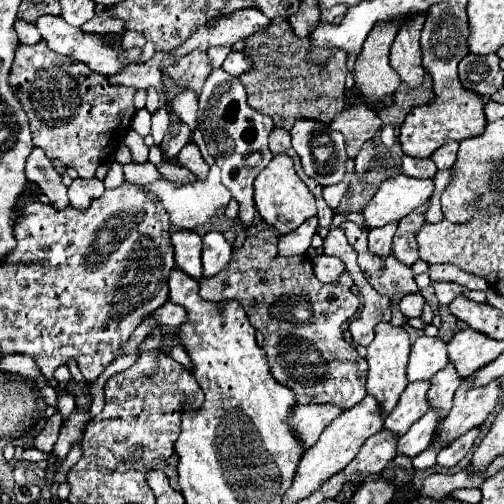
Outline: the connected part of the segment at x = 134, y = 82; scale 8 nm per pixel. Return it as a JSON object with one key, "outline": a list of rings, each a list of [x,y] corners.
{"outline":[[[158,52],[144,64],[128,64],[118,74],[108,76],[108,82],[118,86],[130,86],[136,90],[146,90],[150,86],[160,90],[160,78],[162,78],[160,66],[164,60],[170,60],[170,56],[166,56],[166,52]]]}

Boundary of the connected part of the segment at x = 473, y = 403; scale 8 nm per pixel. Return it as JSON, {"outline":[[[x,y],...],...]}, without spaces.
{"outline":[[[472,378],[462,380],[462,384],[460,384],[458,390],[456,390],[454,406],[452,406],[450,414],[448,414],[446,420],[442,422],[442,426],[440,426],[440,430],[438,430],[434,442],[430,444],[430,448],[428,448],[424,454],[418,454],[418,456],[414,458],[414,468],[416,468],[416,470],[422,470],[422,468],[434,466],[438,452],[440,452],[444,446],[448,446],[450,442],[454,442],[458,436],[462,436],[464,432],[468,432],[470,428],[480,426],[480,424],[486,420],[486,416],[496,408],[496,404],[500,402],[500,396],[502,396],[502,392],[500,392],[500,382],[498,382],[498,380],[492,380],[492,382],[484,384],[484,386],[474,386],[474,380],[472,380]]]}

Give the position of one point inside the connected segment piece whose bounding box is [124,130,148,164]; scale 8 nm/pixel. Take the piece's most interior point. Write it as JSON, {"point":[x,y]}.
{"point":[139,150]}

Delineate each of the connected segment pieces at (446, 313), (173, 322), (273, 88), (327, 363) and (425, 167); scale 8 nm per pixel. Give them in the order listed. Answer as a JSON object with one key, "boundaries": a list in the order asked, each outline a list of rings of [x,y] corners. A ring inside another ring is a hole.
{"boundaries":[[[[440,306],[440,316],[442,316],[442,326],[440,326],[440,332],[438,336],[444,340],[444,342],[450,342],[452,336],[462,330],[466,324],[462,324],[458,318],[452,316],[452,312],[448,310],[448,306]]],[[[168,302],[162,310],[158,312],[152,312],[152,316],[158,318],[158,324],[164,324],[164,326],[172,326],[172,328],[178,328],[182,324],[188,322],[188,314],[182,306],[174,304],[174,302]]],[[[286,18],[274,20],[270,28],[248,38],[246,52],[250,52],[250,56],[254,58],[254,68],[242,74],[240,82],[248,92],[248,104],[260,114],[270,116],[274,120],[274,126],[278,128],[290,130],[298,118],[310,118],[310,120],[320,120],[324,124],[330,124],[344,110],[344,80],[348,74],[346,54],[336,52],[336,58],[332,58],[328,64],[316,66],[308,60],[308,48],[310,48],[310,38],[298,38]]],[[[262,230],[256,234],[248,234],[244,244],[232,252],[230,264],[212,278],[200,280],[200,296],[206,302],[230,302],[236,300],[250,320],[250,324],[264,334],[264,352],[270,362],[270,370],[274,378],[292,388],[298,396],[298,404],[338,404],[348,410],[358,404],[366,396],[366,372],[368,364],[358,352],[344,340],[342,324],[354,316],[360,306],[358,296],[350,292],[352,280],[348,272],[336,284],[322,284],[312,270],[312,262],[306,256],[284,258],[276,252],[278,236],[272,230]]],[[[406,156],[402,160],[402,172],[406,176],[412,176],[412,178],[430,178],[430,180],[434,180],[438,168],[434,166],[434,162],[430,158],[412,158],[412,156]]]]}

